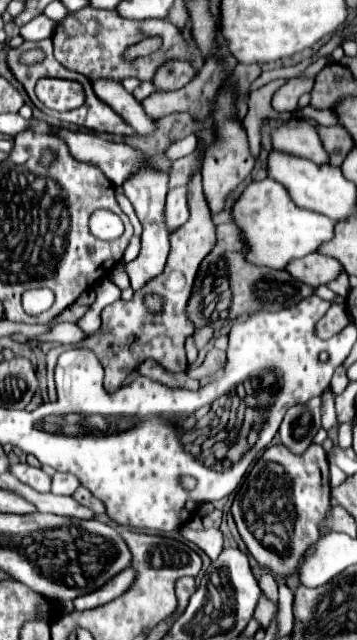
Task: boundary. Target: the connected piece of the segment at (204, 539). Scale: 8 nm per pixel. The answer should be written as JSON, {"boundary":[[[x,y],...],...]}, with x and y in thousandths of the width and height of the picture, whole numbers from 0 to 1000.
{"boundary":[[[504,827],[510,839],[527,839],[527,845],[549,848],[566,855],[566,861],[588,870],[605,873],[622,861],[622,833],[611,827],[566,827],[566,830],[538,830],[538,827]]]}

